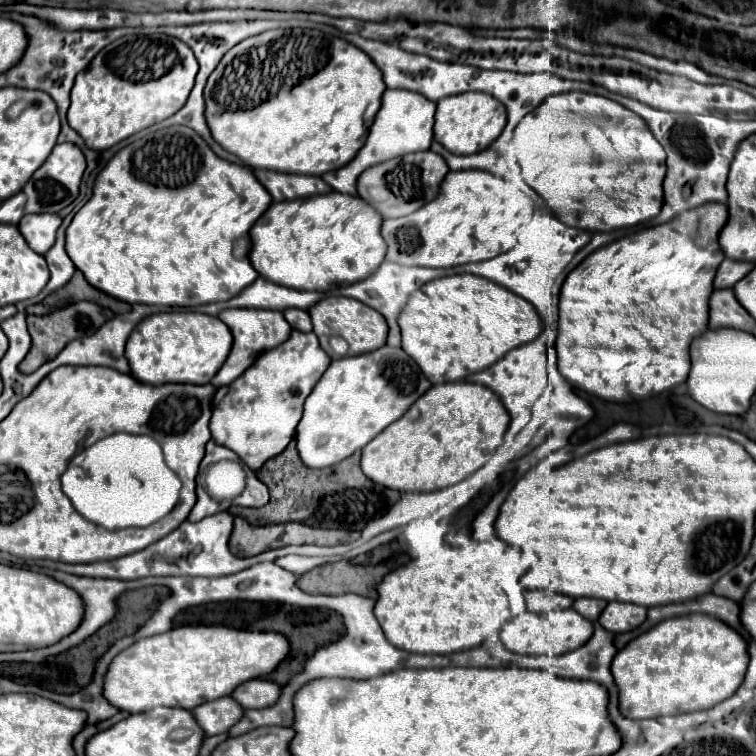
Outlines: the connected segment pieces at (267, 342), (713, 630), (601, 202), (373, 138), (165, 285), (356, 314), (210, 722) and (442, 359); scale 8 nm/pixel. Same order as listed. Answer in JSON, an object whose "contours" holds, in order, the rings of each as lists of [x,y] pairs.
{"contours":[[[[231,308],[219,314],[219,320],[227,324],[227,328],[233,334],[233,346],[231,352],[225,360],[225,364],[221,366],[221,370],[213,376],[211,384],[215,388],[219,386],[229,386],[233,380],[237,380],[237,376],[241,376],[241,372],[245,372],[245,368],[249,368],[257,356],[261,352],[267,352],[279,344],[283,344],[289,334],[291,334],[291,326],[287,324],[287,320],[283,318],[281,312],[273,312],[273,310],[251,310],[251,308]]],[[[709,614],[663,620],[631,640],[611,664],[619,686],[619,708],[633,720],[707,710],[729,698],[743,682],[749,652],[743,636]]],[[[587,92],[549,96],[517,124],[513,144],[523,180],[545,198],[563,224],[589,232],[609,232],[638,224],[639,210],[655,216],[663,206],[665,150],[657,144],[645,120],[635,120],[633,112],[605,96]]],[[[385,90],[381,106],[383,108],[379,108],[375,122],[373,122],[373,128],[371,128],[361,152],[347,166],[339,168],[337,172],[329,172],[329,174],[321,176],[337,192],[357,194],[357,176],[361,176],[361,172],[365,172],[367,168],[377,166],[377,164],[391,160],[391,158],[397,158],[397,156],[429,150],[429,146],[433,142],[435,102],[431,102],[425,96],[411,92],[411,90]]],[[[169,126],[169,128],[161,128],[155,130],[151,134],[145,134],[143,138],[131,142],[129,146],[125,146],[123,150],[119,150],[109,164],[99,172],[95,186],[93,186],[93,196],[89,198],[89,202],[73,216],[69,228],[67,228],[67,254],[73,260],[73,264],[77,266],[77,270],[83,272],[83,276],[87,278],[87,282],[91,286],[95,286],[97,290],[129,302],[129,304],[163,304],[163,306],[199,306],[199,304],[209,304],[209,302],[221,302],[221,300],[229,300],[229,296],[237,296],[237,292],[241,292],[241,288],[245,288],[245,284],[251,284],[259,274],[255,272],[255,268],[249,262],[249,250],[239,252],[241,242],[245,240],[249,244],[249,230],[251,226],[257,222],[257,218],[273,204],[273,198],[269,196],[269,192],[265,190],[265,186],[259,184],[259,180],[255,178],[253,170],[247,166],[239,166],[239,164],[231,164],[223,158],[219,158],[209,146],[207,142],[193,132],[187,126]]],[[[327,296],[327,298],[319,300],[317,304],[313,304],[313,308],[309,308],[307,312],[311,316],[313,332],[317,334],[321,348],[331,358],[337,358],[335,352],[331,350],[331,346],[329,346],[331,336],[341,336],[349,344],[349,354],[365,354],[365,352],[371,352],[371,350],[377,350],[377,348],[385,346],[387,330],[389,330],[385,318],[359,300],[345,298],[345,296]]],[[[231,696],[213,700],[213,702],[205,702],[193,710],[197,722],[201,724],[201,728],[205,730],[207,736],[227,732],[233,724],[237,724],[241,720],[243,712],[245,712],[245,708],[239,702],[235,702]]],[[[455,274],[437,278],[413,292],[399,314],[399,326],[403,350],[417,360],[417,366],[431,384],[441,384],[463,380],[471,372],[481,372],[509,350],[535,340],[541,334],[541,316],[537,316],[537,310],[525,298],[501,288],[499,284],[493,284],[491,280],[473,274]]]]}

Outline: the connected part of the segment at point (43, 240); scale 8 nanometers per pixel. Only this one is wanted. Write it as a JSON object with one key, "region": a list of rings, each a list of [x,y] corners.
{"region":[[[25,214],[21,218],[21,222],[19,222],[21,234],[29,242],[29,246],[37,254],[41,254],[41,256],[47,250],[51,250],[51,246],[55,244],[55,234],[57,234],[59,226],[61,226],[61,218],[59,216],[33,216],[33,214]]]}

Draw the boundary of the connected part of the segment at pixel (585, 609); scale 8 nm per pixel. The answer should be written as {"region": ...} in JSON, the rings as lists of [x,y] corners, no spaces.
{"region":[[[577,598],[573,604],[573,608],[591,622],[595,622],[599,618],[599,614],[605,610],[605,606],[607,606],[607,600],[597,600],[597,598]]]}

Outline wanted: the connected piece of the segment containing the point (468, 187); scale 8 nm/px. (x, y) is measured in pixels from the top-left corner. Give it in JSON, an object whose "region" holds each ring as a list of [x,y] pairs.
{"region":[[[483,170],[449,172],[439,196],[417,212],[383,222],[383,238],[389,246],[385,260],[403,266],[451,268],[495,258],[517,244],[519,232],[535,212],[533,200],[515,184]]]}

